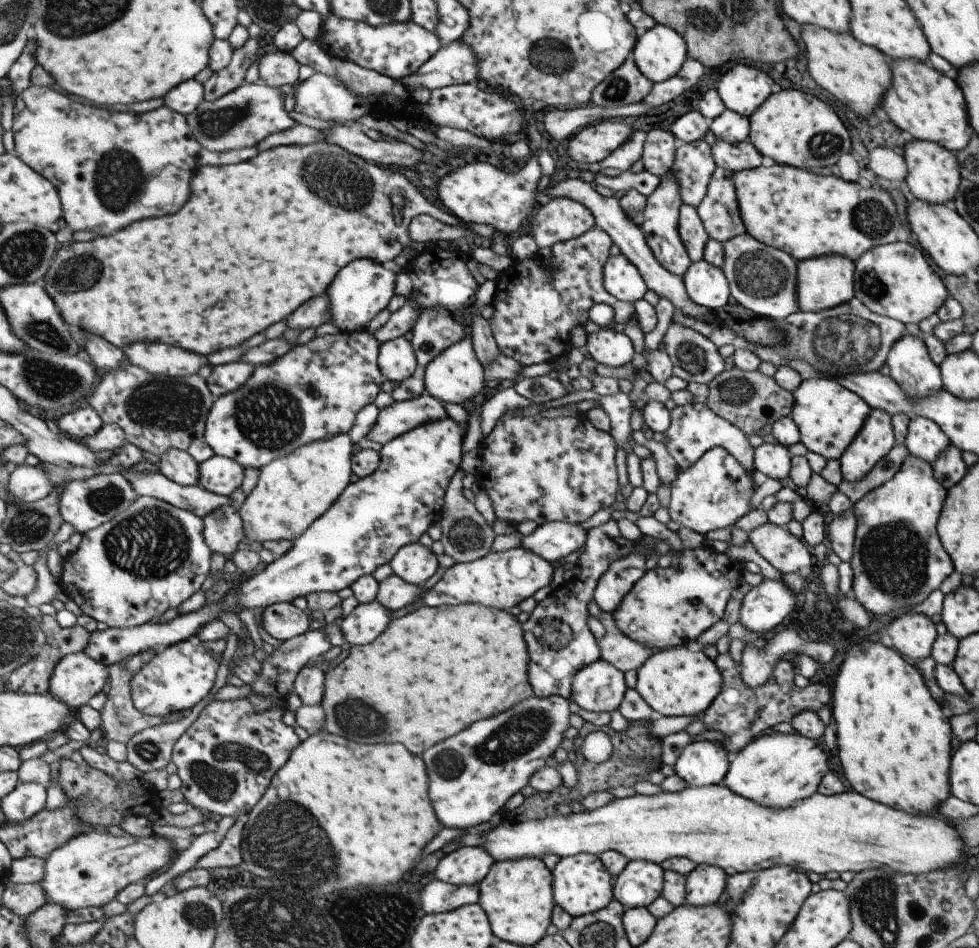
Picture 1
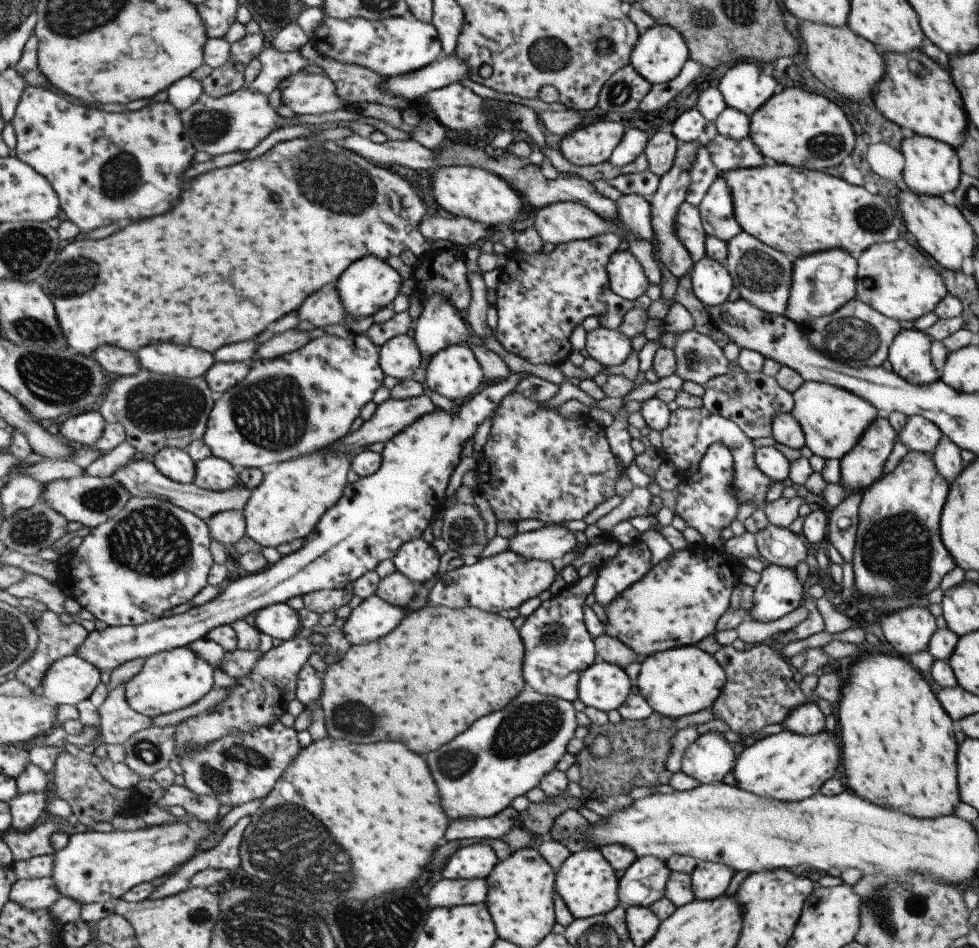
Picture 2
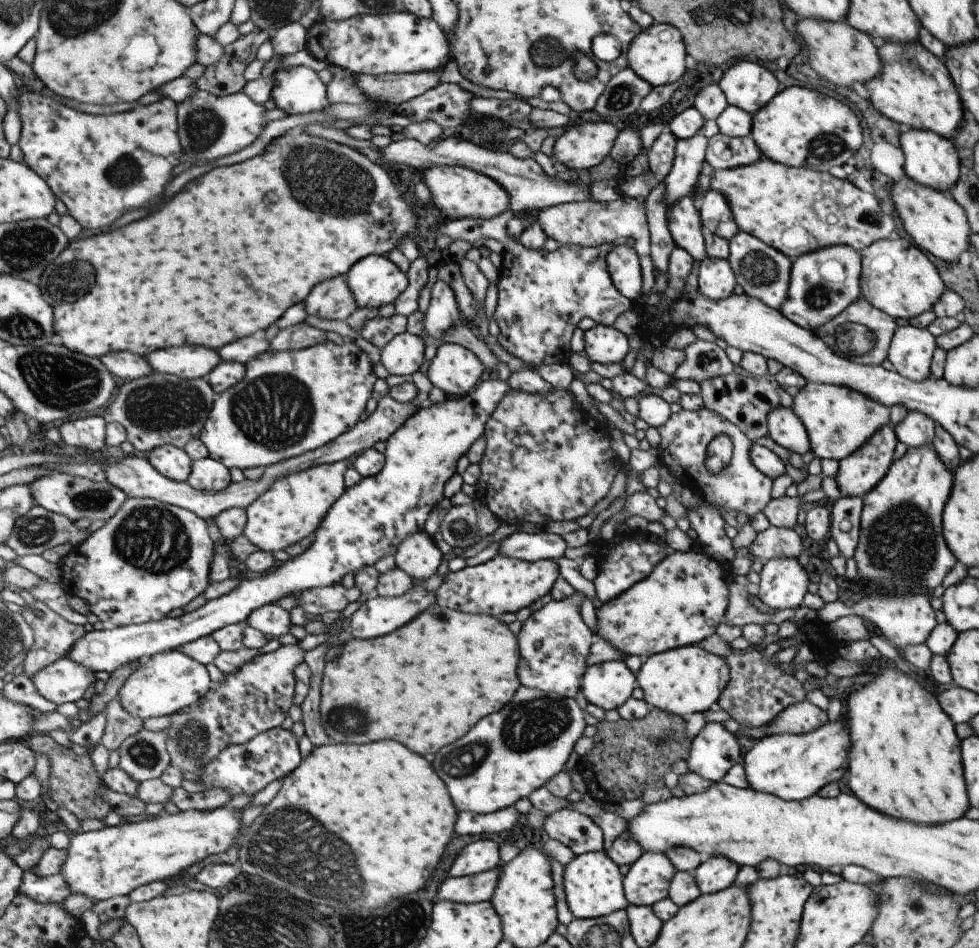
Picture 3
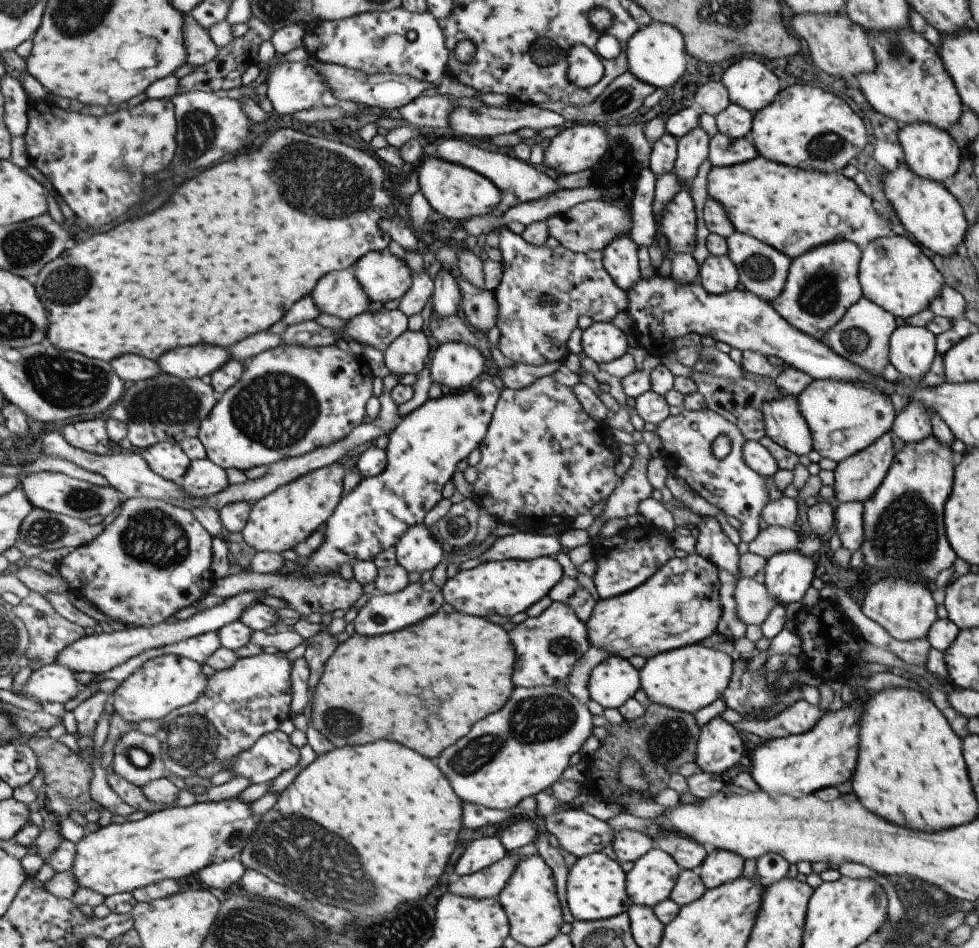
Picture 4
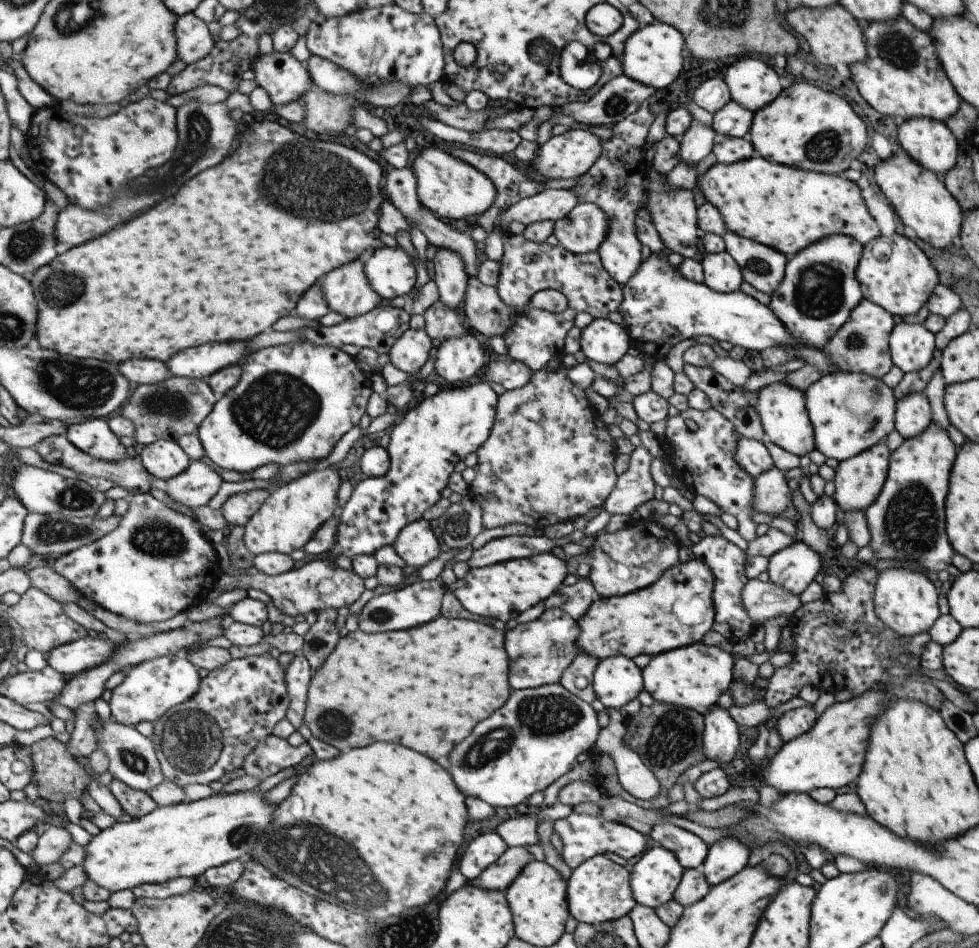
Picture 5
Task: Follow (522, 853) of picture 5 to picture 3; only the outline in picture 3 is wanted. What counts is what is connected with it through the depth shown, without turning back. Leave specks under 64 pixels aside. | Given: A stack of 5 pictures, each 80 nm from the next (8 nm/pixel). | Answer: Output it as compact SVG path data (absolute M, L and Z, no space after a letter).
M499 869L487 873L450 877L441 883L436 891L434 903L451 900L457 903L481 903L491 901L499 884Z

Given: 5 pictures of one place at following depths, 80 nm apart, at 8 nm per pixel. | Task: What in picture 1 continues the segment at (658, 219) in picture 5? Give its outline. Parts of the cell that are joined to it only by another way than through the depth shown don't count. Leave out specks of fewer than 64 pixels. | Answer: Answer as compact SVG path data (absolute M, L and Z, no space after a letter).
M685 204L679 208L678 234L690 262L702 260L705 244L709 238L695 208Z

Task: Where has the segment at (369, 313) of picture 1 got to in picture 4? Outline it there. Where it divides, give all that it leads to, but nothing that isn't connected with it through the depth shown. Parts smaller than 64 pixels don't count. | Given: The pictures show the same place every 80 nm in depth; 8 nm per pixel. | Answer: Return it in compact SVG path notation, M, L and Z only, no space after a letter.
M389 250L371 252L354 267L355 276L371 302L400 300L413 287L411 268Z

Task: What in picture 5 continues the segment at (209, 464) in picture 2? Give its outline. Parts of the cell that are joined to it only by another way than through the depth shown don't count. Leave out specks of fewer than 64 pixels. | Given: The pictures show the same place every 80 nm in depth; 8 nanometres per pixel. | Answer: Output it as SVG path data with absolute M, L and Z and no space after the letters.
M192 461L190 468L170 478L163 488L175 503L192 508L207 506L223 486L223 478L205 462Z

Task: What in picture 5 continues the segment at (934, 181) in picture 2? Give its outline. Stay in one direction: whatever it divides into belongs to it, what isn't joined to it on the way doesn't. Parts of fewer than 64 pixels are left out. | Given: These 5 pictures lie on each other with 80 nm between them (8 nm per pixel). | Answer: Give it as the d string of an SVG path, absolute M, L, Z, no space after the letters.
M923 117L909 118L909 120L898 122L896 142L900 149L911 158L911 162L915 162L923 170L929 170L931 174L938 176L939 180L943 180L943 175L955 166L957 142L951 131L938 120Z

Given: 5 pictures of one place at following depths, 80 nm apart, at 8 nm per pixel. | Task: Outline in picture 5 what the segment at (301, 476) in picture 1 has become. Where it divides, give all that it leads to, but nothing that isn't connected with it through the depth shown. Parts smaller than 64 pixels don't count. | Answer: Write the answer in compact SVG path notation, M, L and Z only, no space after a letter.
M329 466L325 470L314 471L277 489L265 504L254 514L245 527L244 541L254 554L285 553L303 549L315 533L339 513L337 494L344 478L339 470Z

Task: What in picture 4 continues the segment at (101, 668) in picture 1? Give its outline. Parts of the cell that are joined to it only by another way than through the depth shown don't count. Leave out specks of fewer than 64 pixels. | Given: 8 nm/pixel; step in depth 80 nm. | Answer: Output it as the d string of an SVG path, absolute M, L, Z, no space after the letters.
M59 662L34 670L23 688L23 697L38 702L65 704L73 700L84 687L75 673L75 670Z

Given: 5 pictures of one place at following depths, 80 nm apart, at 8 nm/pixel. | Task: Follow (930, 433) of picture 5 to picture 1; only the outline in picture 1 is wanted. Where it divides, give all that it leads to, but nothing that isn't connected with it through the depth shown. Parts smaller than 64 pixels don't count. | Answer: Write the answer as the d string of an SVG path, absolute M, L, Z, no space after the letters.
M908 454L892 478L853 503L851 510L856 528L848 563L852 570L853 597L871 616L878 617L879 614L887 614L895 608L912 608L920 604L954 572L951 560L941 547L936 532L945 498L946 490L933 478L930 464Z

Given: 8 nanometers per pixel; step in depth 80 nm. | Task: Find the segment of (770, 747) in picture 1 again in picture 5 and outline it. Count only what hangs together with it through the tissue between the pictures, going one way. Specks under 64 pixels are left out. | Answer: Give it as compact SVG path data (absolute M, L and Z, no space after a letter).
M871 688L857 696L852 696L843 702L834 702L816 718L813 726L802 735L783 743L776 753L768 759L764 766L757 772L759 784L772 786L780 790L782 794L795 791L796 793L809 793L810 790L823 787L837 790L839 786L845 786L849 782L855 782L862 769L865 751L868 747L868 734L874 718L884 710L888 704L887 698L880 689Z

